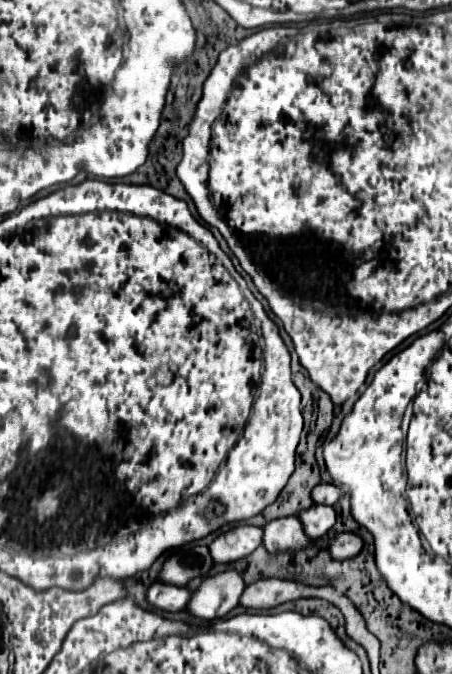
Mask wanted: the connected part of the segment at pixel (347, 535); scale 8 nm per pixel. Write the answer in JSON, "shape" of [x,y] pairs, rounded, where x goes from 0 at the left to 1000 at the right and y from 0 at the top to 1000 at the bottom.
{"shape":[[[759,789],[746,792],[746,798],[728,807],[728,819],[741,831],[763,831],[777,825],[790,825],[803,813],[803,798],[777,789]]]}

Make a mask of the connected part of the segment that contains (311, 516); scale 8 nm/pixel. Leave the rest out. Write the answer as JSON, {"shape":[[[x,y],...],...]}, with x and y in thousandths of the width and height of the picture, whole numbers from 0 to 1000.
{"shape":[[[697,748],[684,757],[662,760],[657,769],[670,774],[675,792],[697,801],[697,798],[719,795],[737,783],[737,777],[741,777],[741,757],[732,751]]]}

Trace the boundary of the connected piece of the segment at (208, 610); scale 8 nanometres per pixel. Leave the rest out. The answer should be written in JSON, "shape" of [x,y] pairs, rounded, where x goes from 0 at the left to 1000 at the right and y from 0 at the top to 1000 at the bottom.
{"shape":[[[520,846],[462,855],[449,861],[440,875],[427,878],[427,887],[414,905],[427,914],[454,917],[454,920],[493,917],[529,896],[529,884],[538,881],[538,872],[542,872],[542,864]]]}

